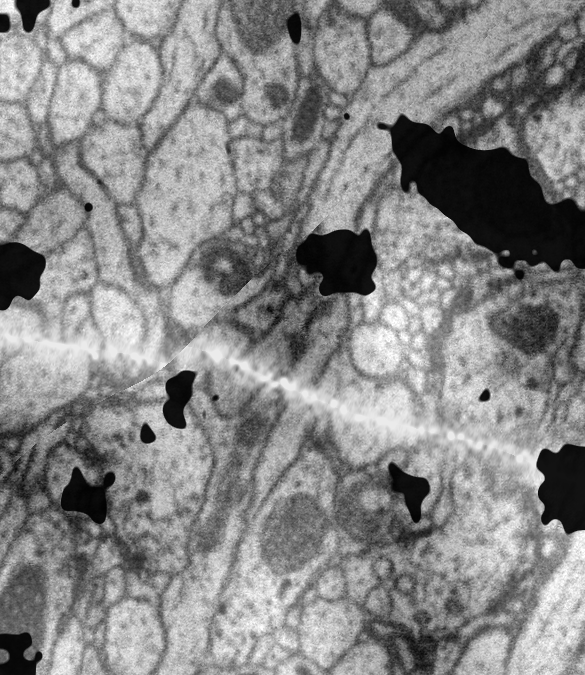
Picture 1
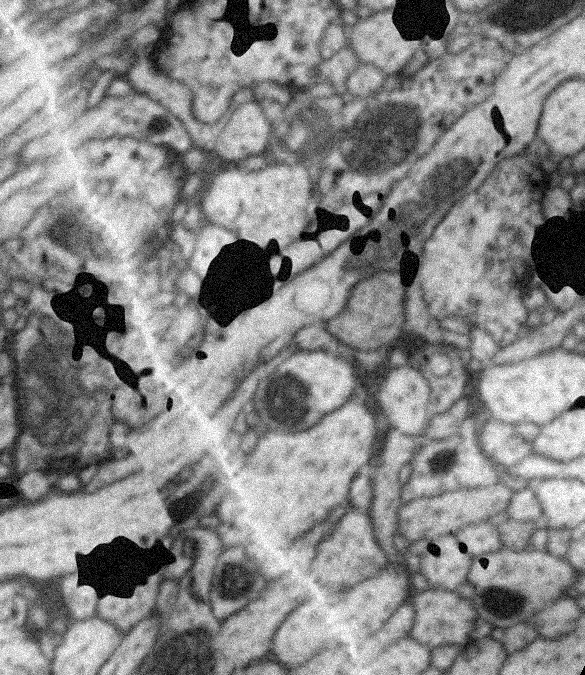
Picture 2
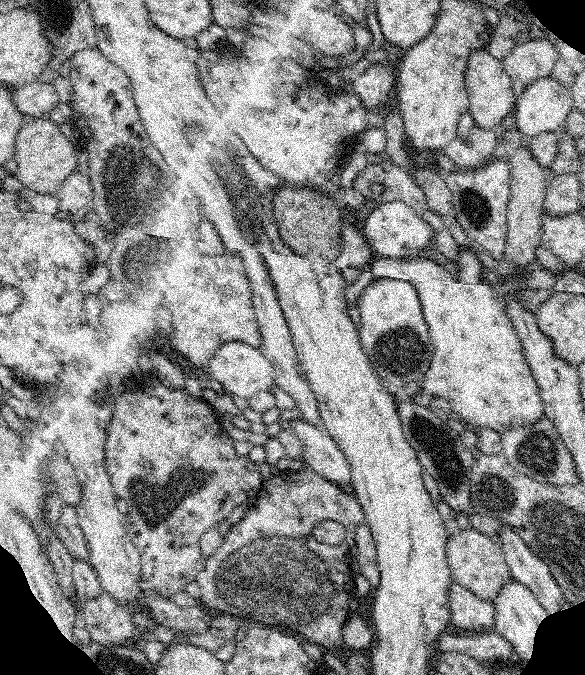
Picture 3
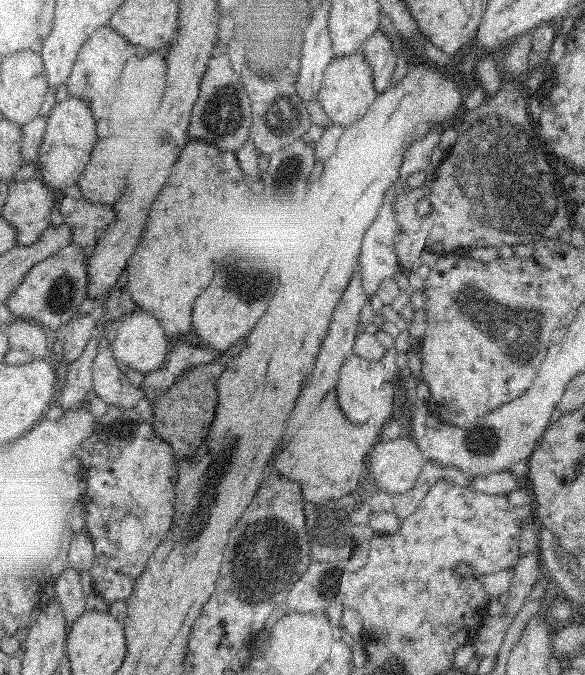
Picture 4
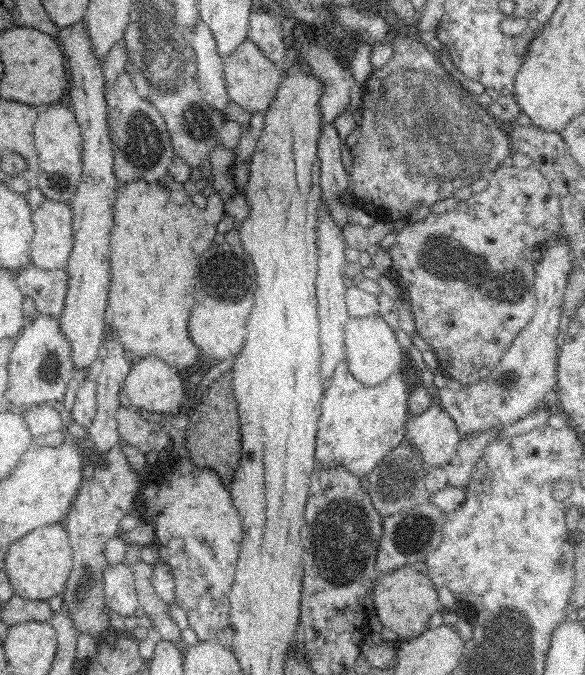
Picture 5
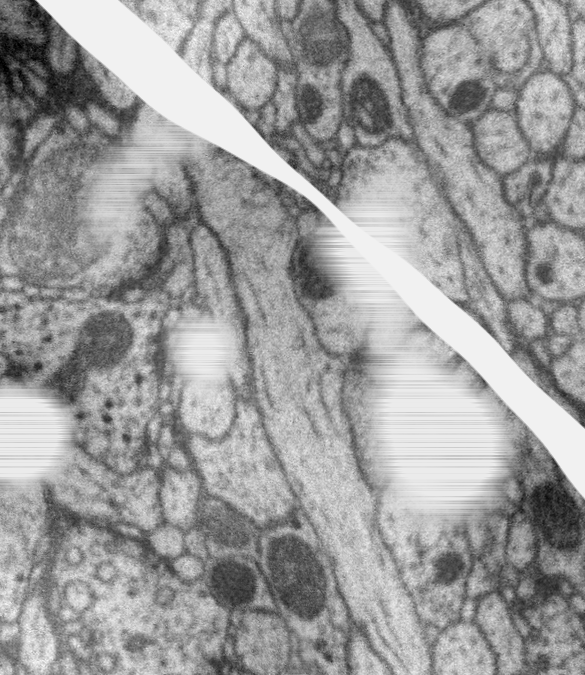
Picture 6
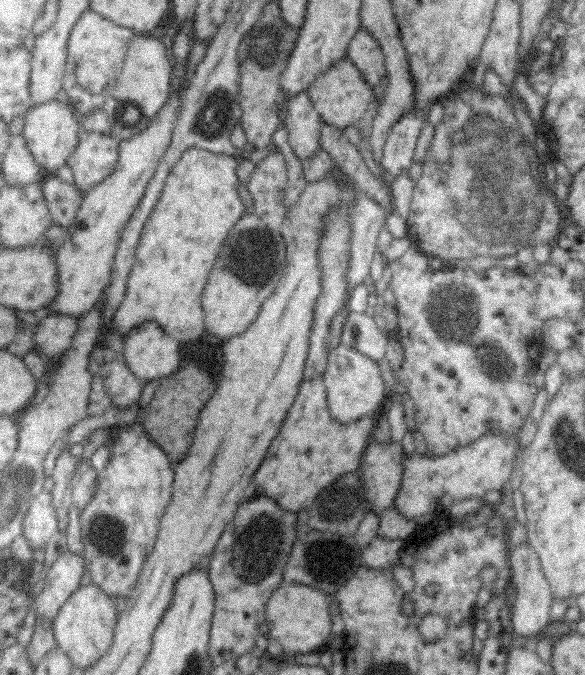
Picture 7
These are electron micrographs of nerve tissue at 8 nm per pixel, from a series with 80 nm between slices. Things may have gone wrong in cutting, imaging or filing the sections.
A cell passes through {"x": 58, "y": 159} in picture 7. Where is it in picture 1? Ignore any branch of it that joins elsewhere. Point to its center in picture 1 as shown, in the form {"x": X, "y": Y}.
{"x": 77, "y": 95}

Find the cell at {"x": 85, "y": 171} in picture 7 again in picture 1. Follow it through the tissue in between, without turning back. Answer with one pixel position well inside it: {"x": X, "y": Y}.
{"x": 116, "y": 153}

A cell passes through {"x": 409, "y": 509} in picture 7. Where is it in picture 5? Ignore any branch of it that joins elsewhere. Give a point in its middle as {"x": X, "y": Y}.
{"x": 519, "y": 386}

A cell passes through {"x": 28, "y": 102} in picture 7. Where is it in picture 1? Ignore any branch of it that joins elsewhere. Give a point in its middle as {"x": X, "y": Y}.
{"x": 20, "y": 61}

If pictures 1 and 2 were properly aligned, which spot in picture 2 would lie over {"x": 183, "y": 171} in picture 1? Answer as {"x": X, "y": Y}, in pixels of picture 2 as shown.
{"x": 285, "y": 508}

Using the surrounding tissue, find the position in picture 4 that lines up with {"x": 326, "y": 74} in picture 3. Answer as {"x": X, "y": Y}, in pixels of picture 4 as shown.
{"x": 70, "y": 491}

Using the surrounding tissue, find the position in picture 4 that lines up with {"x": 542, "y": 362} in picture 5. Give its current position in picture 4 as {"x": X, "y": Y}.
{"x": 520, "y": 433}

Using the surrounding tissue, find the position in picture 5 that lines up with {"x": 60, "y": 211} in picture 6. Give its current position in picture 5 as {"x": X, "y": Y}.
{"x": 427, "y": 118}

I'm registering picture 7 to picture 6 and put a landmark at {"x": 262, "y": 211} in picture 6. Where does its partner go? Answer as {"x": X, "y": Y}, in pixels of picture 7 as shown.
{"x": 315, "y": 203}

